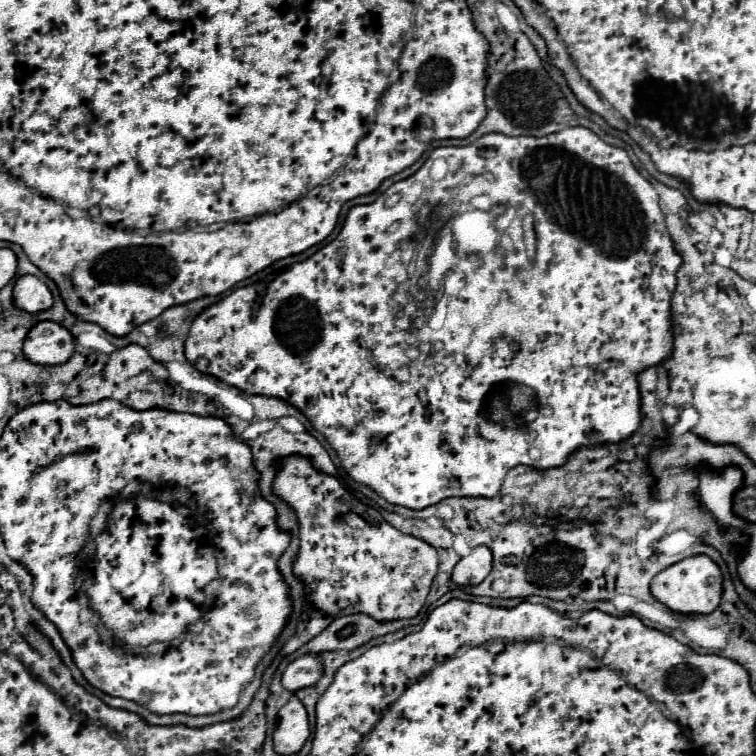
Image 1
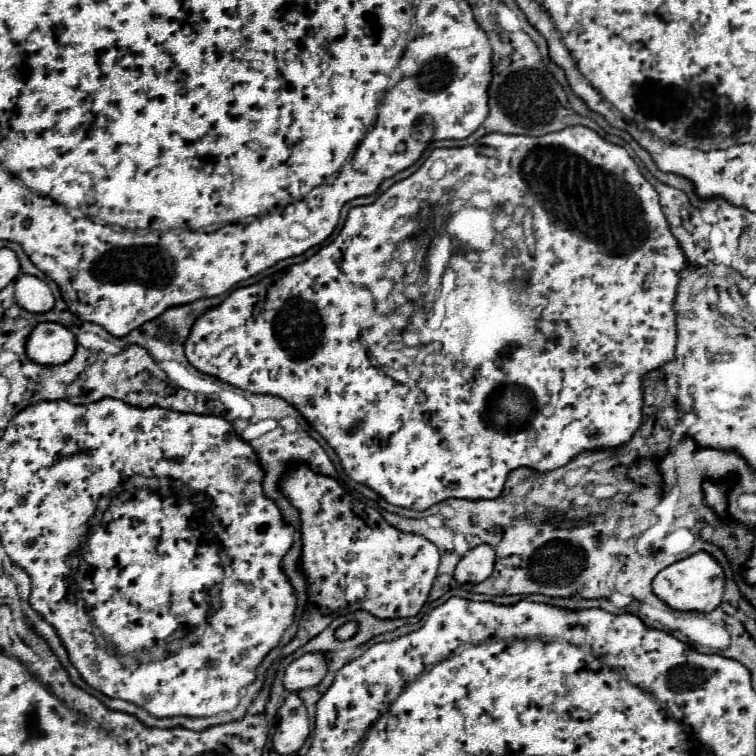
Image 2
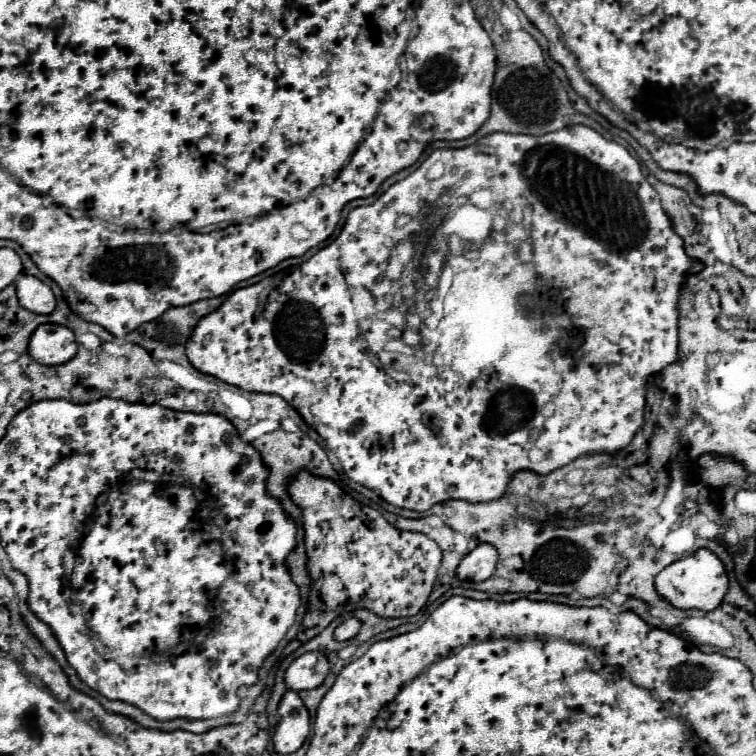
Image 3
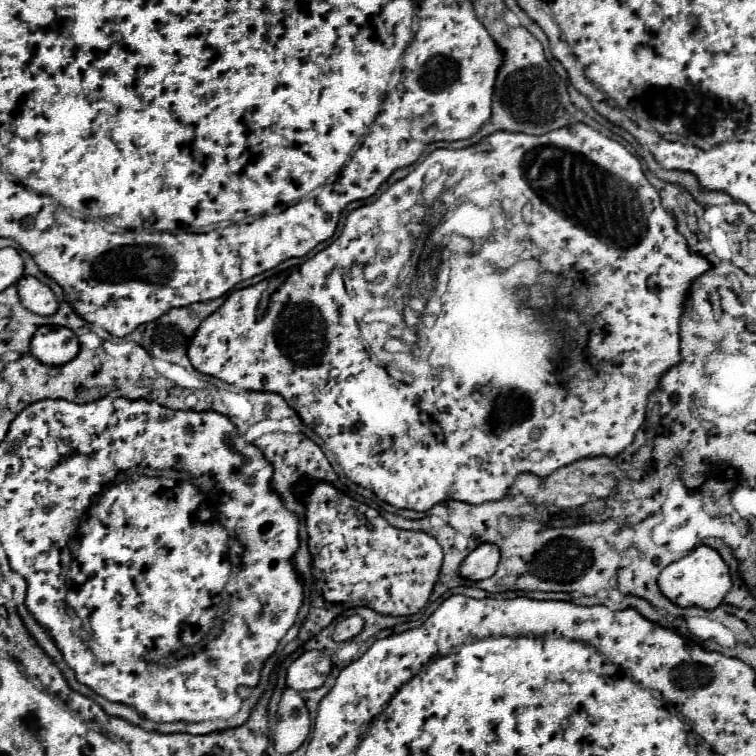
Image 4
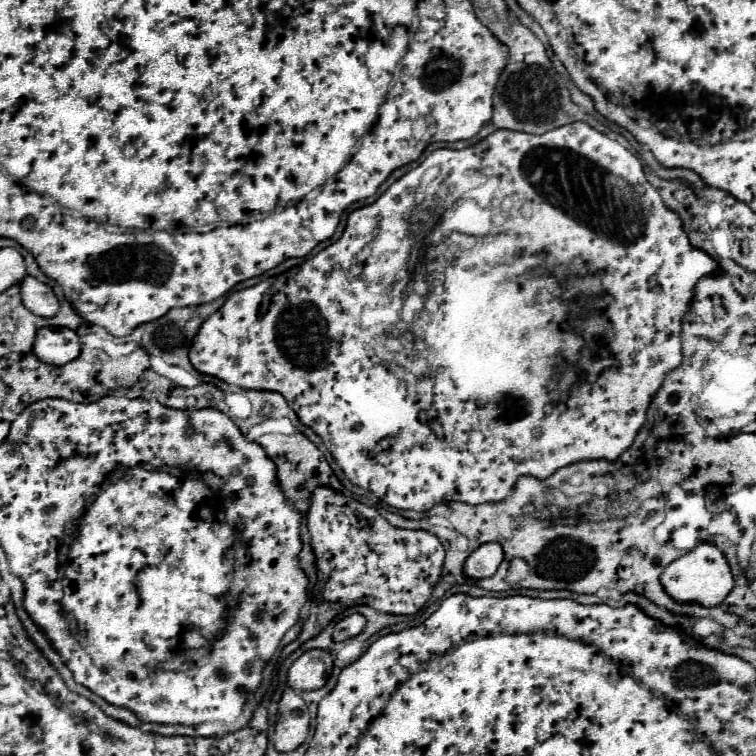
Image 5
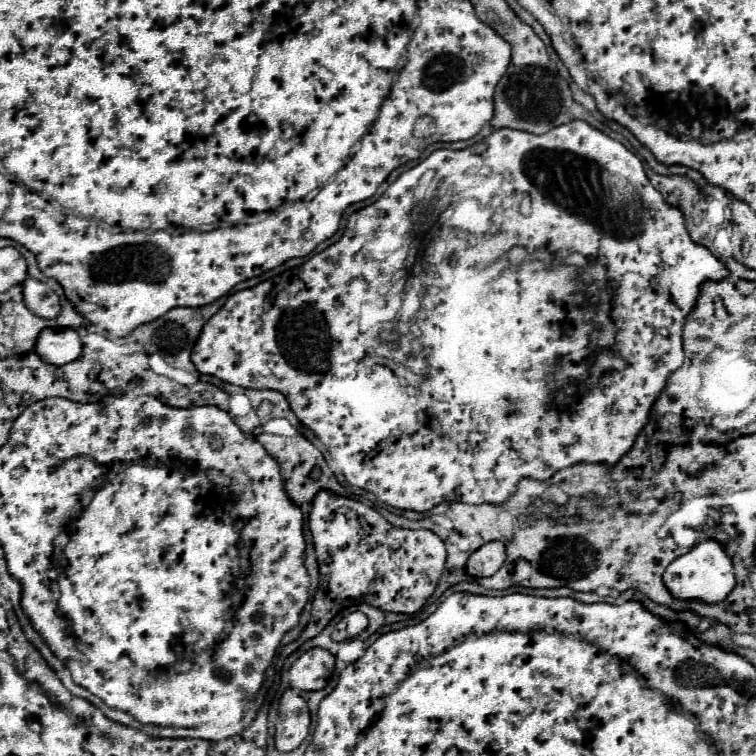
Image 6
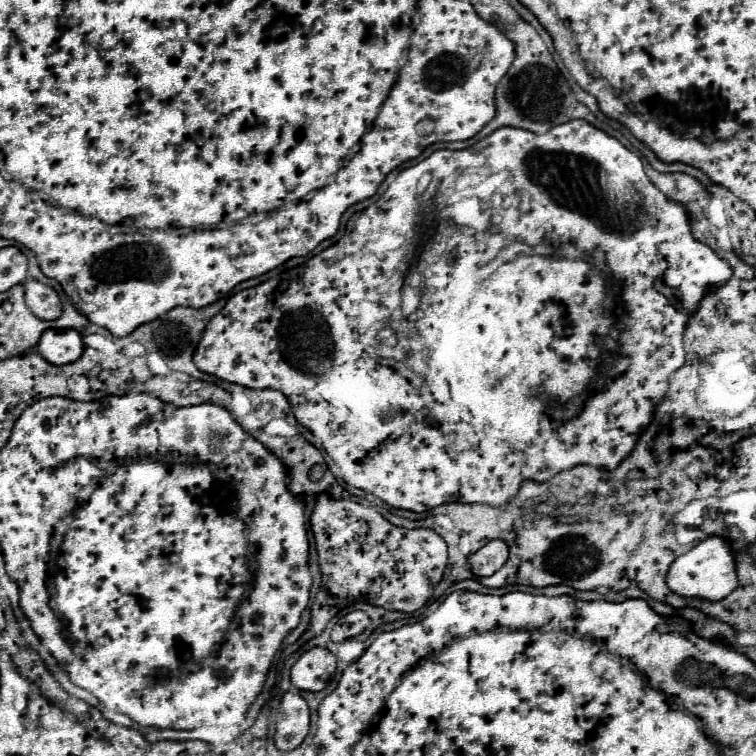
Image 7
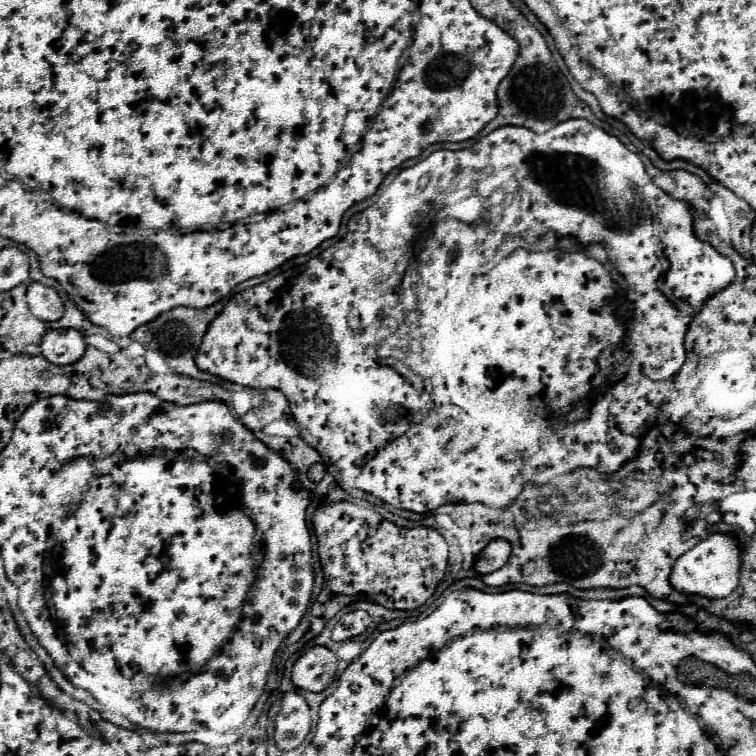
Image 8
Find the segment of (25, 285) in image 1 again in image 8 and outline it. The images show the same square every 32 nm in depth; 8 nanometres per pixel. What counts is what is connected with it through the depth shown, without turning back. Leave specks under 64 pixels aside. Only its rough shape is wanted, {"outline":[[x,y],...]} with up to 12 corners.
{"outline":[[26,284],[30,312],[54,322],[64,312],[58,292]]}

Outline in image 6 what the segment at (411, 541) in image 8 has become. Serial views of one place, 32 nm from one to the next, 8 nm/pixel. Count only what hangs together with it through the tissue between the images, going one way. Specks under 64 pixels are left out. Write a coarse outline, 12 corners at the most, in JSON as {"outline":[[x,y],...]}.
{"outline":[[318,490],[326,598],[414,614],[446,562],[430,530]]}

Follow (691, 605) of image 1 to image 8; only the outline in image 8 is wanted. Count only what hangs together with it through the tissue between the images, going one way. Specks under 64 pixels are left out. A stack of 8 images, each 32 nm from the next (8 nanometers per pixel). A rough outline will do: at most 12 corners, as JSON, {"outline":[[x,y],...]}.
{"outline":[[708,534],[682,554],[670,586],[710,600],[738,588],[738,540]]}

